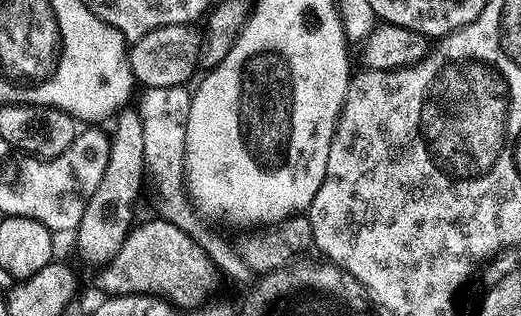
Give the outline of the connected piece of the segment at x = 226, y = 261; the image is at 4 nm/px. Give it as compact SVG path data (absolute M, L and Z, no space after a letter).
M187 86L145 87L136 104L143 129L143 161L149 186L153 187L158 199L157 216L182 229L193 238L202 251L210 257L217 270L238 283L253 284L256 272L244 261L239 250L220 233L214 231L199 212L192 206L183 182L185 159L185 129L192 104L191 90Z

